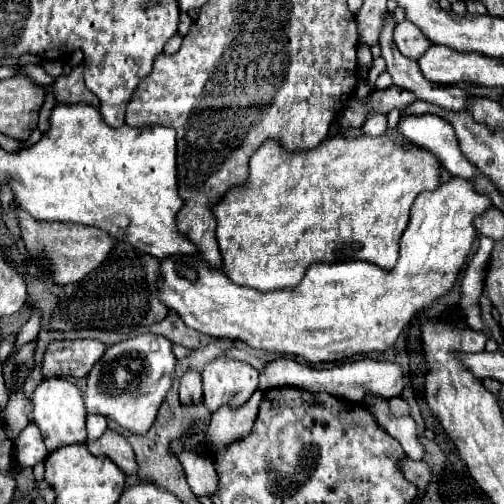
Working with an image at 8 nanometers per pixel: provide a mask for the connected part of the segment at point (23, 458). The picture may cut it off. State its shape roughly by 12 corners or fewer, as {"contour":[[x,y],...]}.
{"contour":[[33,422],[15,440],[15,460],[33,468],[45,456]]}

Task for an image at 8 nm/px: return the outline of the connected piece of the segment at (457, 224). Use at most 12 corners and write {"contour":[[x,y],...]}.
{"contour":[[417,196],[393,270],[313,264],[295,288],[161,262],[189,328],[333,362],[383,352],[453,288],[491,208]]}

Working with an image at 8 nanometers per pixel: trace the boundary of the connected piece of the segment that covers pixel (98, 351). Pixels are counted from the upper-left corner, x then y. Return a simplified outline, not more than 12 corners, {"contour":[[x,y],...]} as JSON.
{"contour":[[97,340],[49,342],[41,374],[83,378],[105,352]]}

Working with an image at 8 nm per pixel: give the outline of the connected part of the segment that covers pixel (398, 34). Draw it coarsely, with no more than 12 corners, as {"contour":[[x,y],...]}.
{"contour":[[409,22],[395,26],[399,52],[419,60],[431,40]]}

